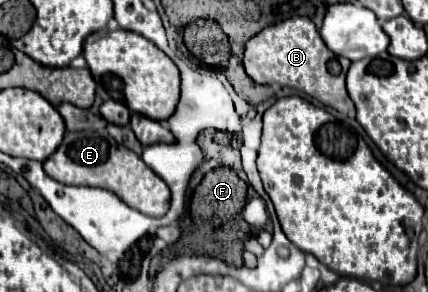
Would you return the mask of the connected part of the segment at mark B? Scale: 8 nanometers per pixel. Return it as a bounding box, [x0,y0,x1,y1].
[243,18,355,118]

